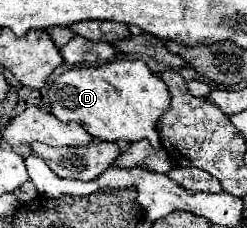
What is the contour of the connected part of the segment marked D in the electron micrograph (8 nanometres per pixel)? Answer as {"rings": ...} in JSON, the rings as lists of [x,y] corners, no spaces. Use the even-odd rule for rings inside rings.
{"rings":[[[119,59],[97,67],[73,67],[63,71],[49,87],[49,103],[51,113],[59,121],[75,121],[101,141],[133,143],[145,137],[153,149],[161,149],[155,125],[167,111],[169,93],[167,85],[139,59]]]}

